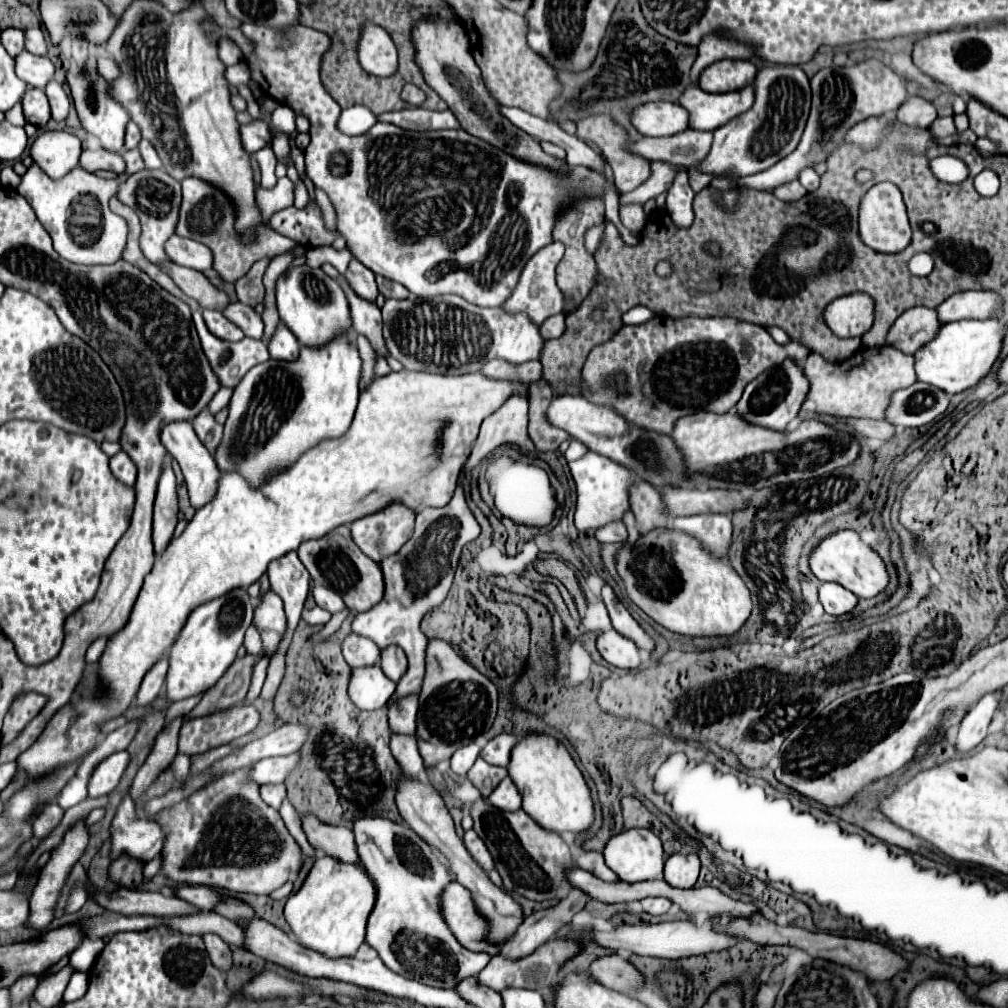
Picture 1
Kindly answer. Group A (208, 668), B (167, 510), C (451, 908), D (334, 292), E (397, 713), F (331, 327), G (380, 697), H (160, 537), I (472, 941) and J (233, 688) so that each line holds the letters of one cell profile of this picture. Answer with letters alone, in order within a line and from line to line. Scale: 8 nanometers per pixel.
A
B H
C I
D F
E
G
J

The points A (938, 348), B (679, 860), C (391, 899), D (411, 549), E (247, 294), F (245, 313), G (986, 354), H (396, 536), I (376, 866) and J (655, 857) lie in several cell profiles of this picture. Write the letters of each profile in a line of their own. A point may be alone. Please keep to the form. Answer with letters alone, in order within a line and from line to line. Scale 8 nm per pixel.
A G
B
C I
D
E
F
H
J

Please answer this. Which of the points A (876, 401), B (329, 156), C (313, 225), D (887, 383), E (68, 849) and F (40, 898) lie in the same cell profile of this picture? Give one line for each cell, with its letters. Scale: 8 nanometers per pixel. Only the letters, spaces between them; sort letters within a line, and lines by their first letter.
A D
B
C
E F

